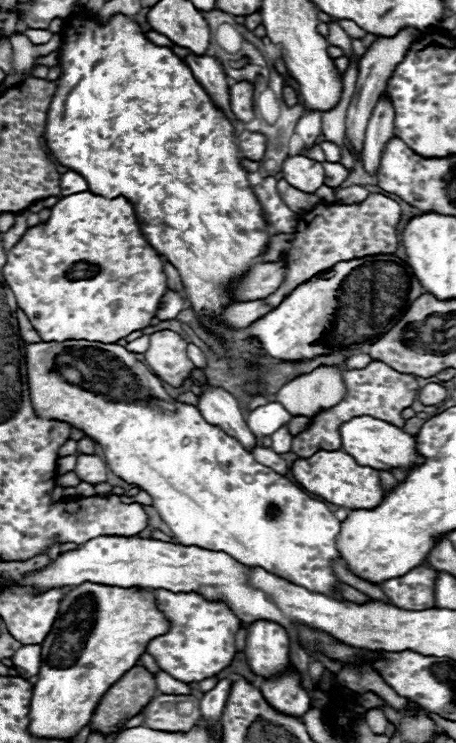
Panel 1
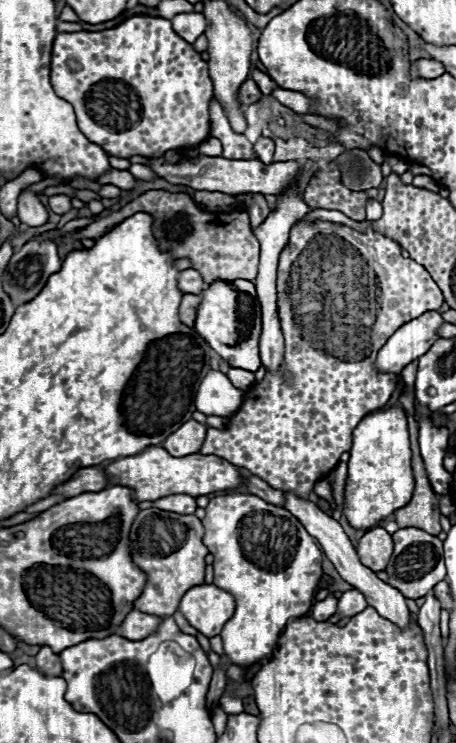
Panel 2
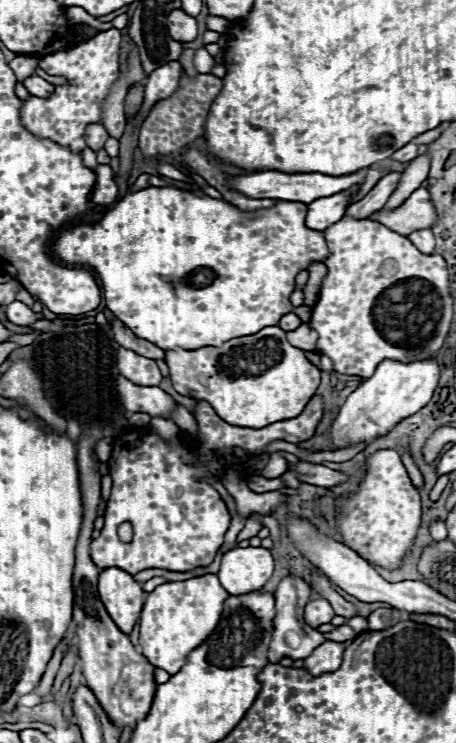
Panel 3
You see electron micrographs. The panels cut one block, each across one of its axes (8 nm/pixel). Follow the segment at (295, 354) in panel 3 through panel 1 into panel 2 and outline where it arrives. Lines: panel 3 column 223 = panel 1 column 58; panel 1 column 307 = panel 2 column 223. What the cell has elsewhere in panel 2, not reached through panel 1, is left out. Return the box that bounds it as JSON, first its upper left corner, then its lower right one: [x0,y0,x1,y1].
[204,490,322,666]

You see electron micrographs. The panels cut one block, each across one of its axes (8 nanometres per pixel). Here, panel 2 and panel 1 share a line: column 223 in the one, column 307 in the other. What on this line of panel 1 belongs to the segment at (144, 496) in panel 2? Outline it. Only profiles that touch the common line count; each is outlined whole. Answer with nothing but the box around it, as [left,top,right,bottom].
[290,450,382,510]

